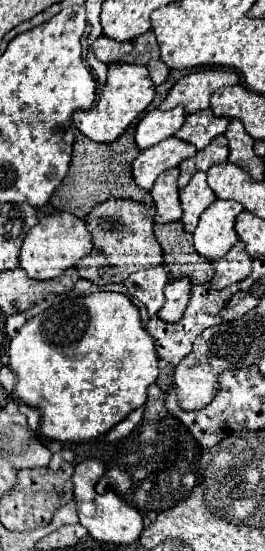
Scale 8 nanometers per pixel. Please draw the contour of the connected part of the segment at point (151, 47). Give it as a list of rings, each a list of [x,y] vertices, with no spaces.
[[[147,31],[131,41],[115,41],[101,35],[93,43],[95,57],[103,63],[127,61],[135,65],[143,65],[149,69],[149,77],[155,85],[161,85],[169,75],[169,67],[159,57],[159,45],[155,41],[153,31]]]

